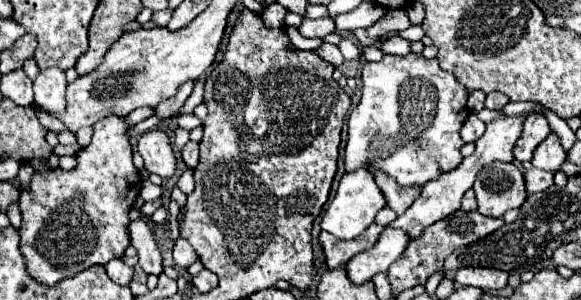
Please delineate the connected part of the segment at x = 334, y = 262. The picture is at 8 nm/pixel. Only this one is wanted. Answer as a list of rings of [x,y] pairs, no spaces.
[[[372,223],[362,235],[358,235],[356,239],[350,239],[350,241],[340,241],[340,239],[336,239],[334,235],[322,231],[322,233],[320,233],[320,243],[322,243],[324,255],[326,255],[326,265],[328,265],[328,269],[342,267],[342,265],[346,265],[356,253],[366,251],[368,247],[372,247],[372,245],[378,241],[378,237],[380,237],[382,231],[384,231],[382,225]]]

